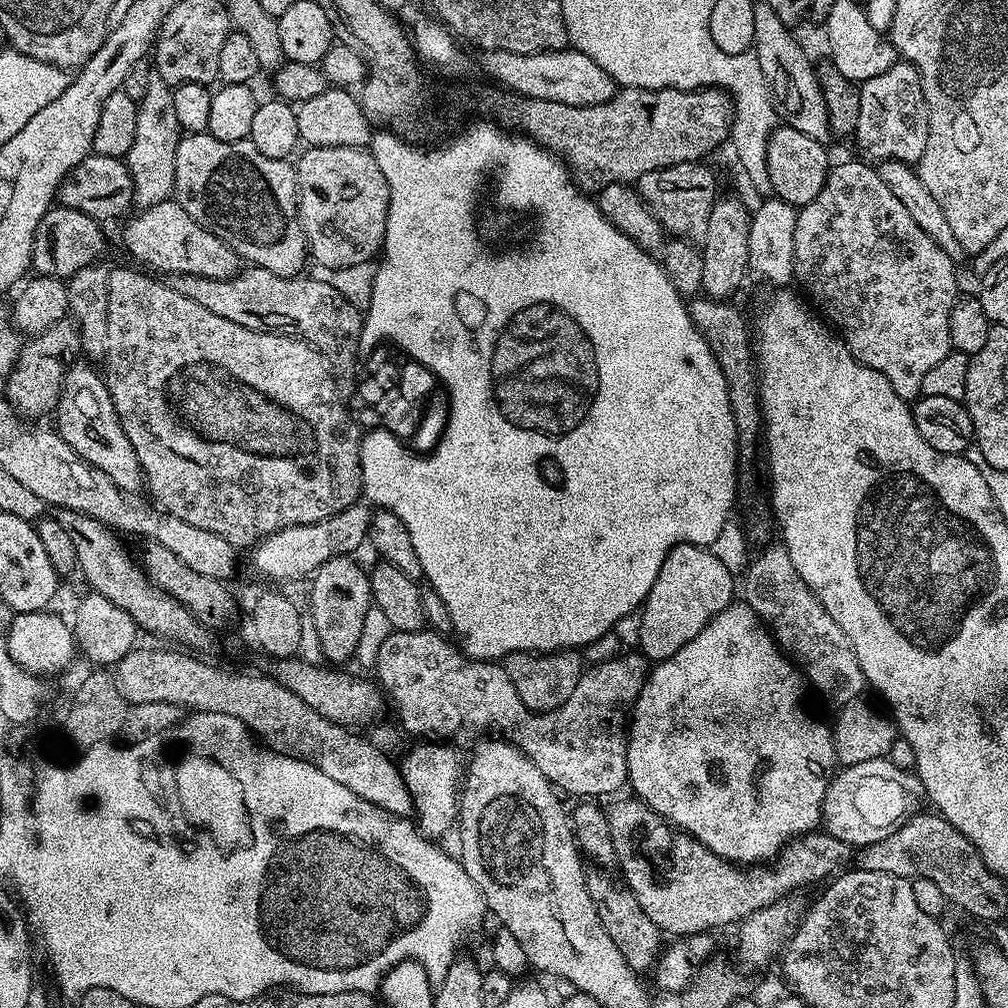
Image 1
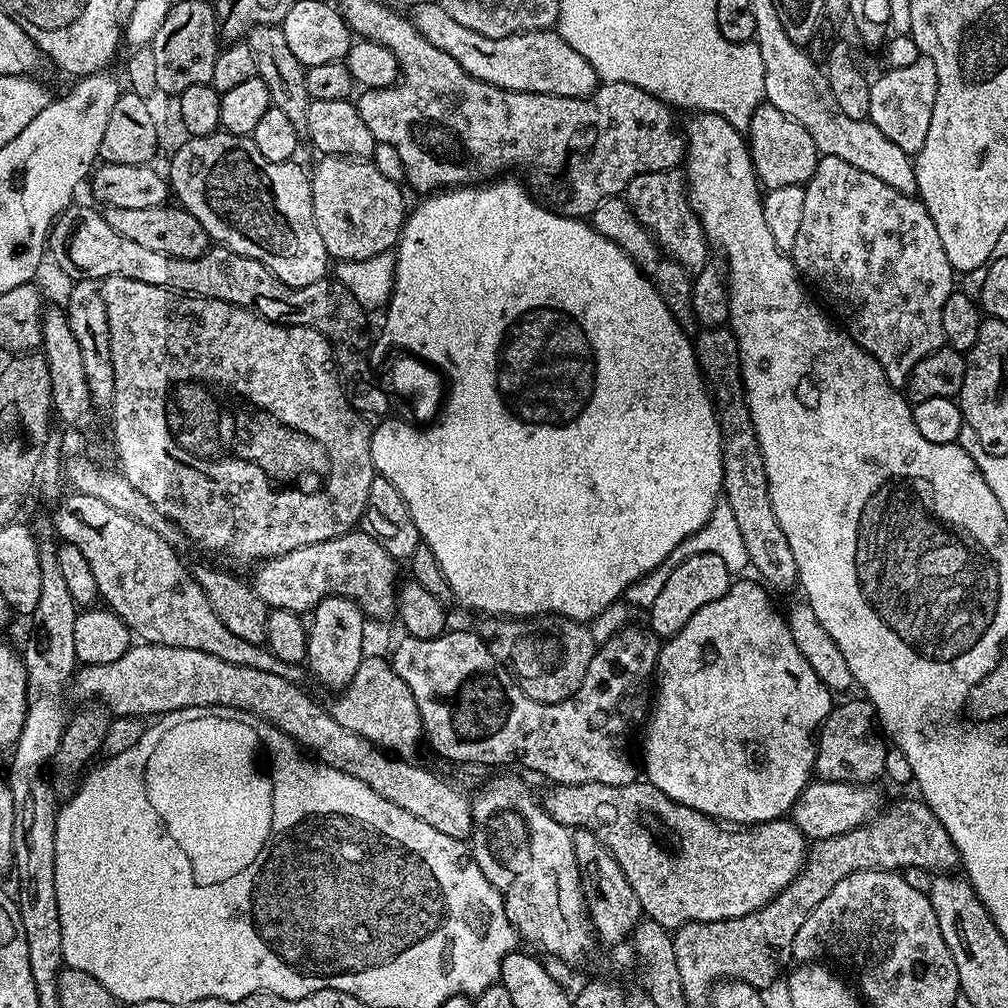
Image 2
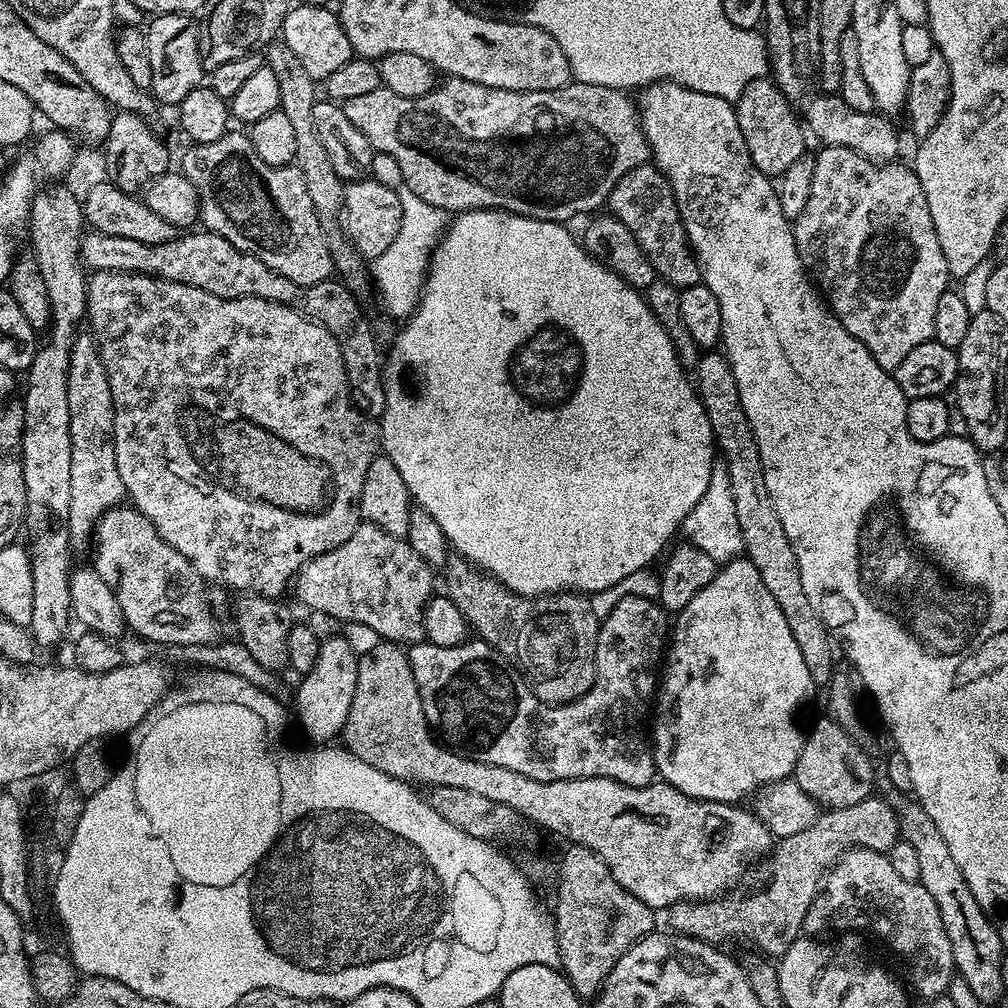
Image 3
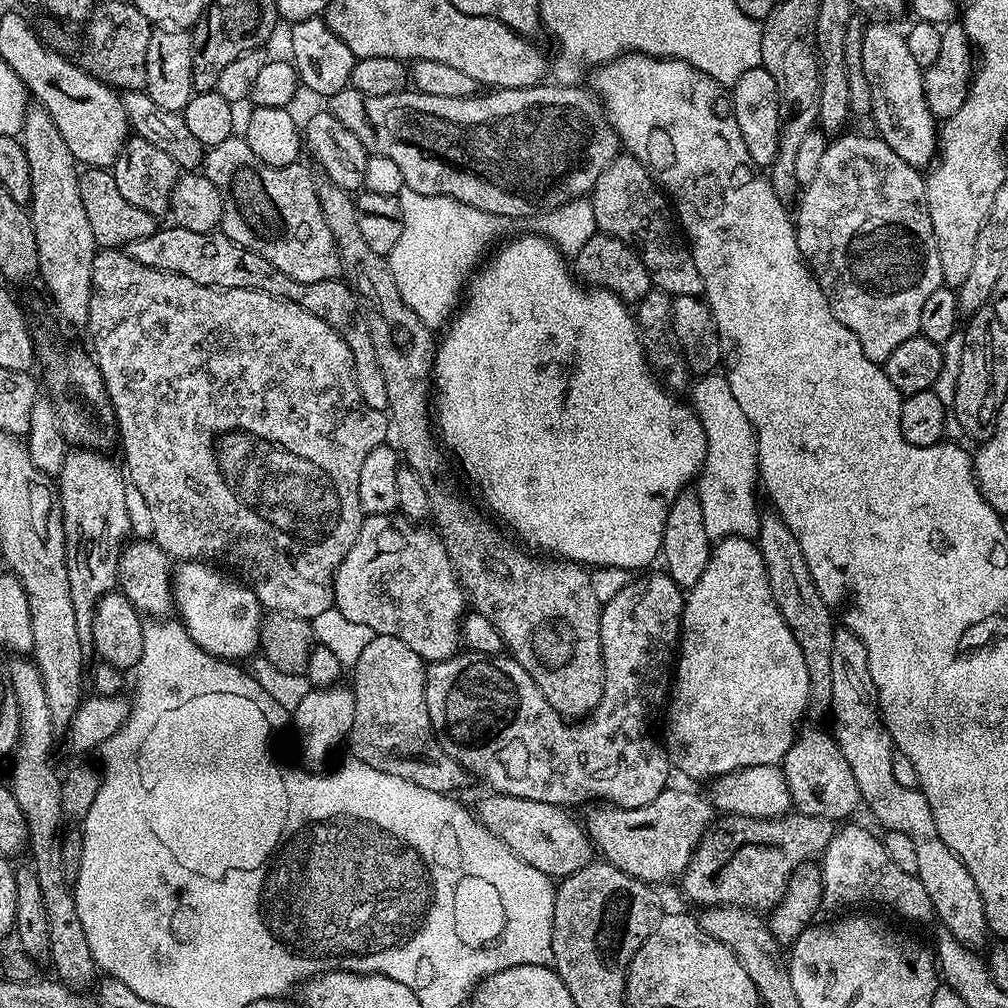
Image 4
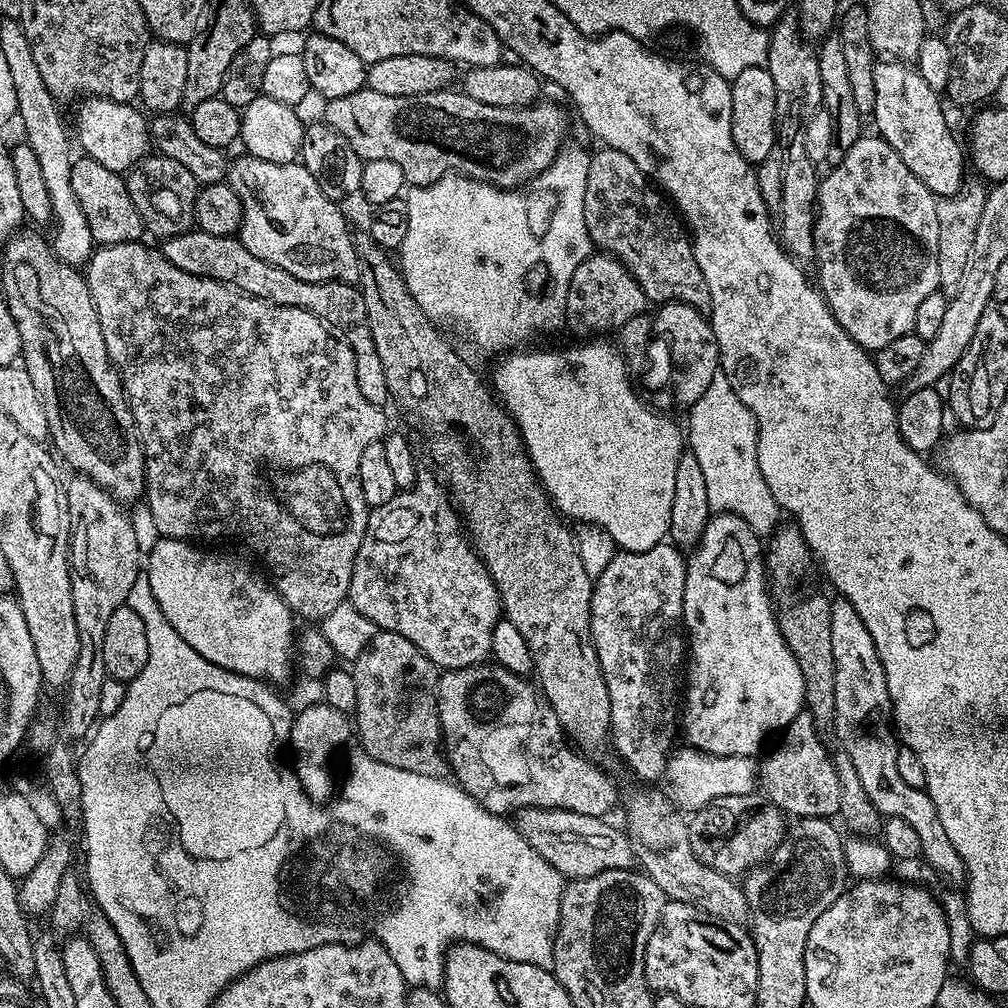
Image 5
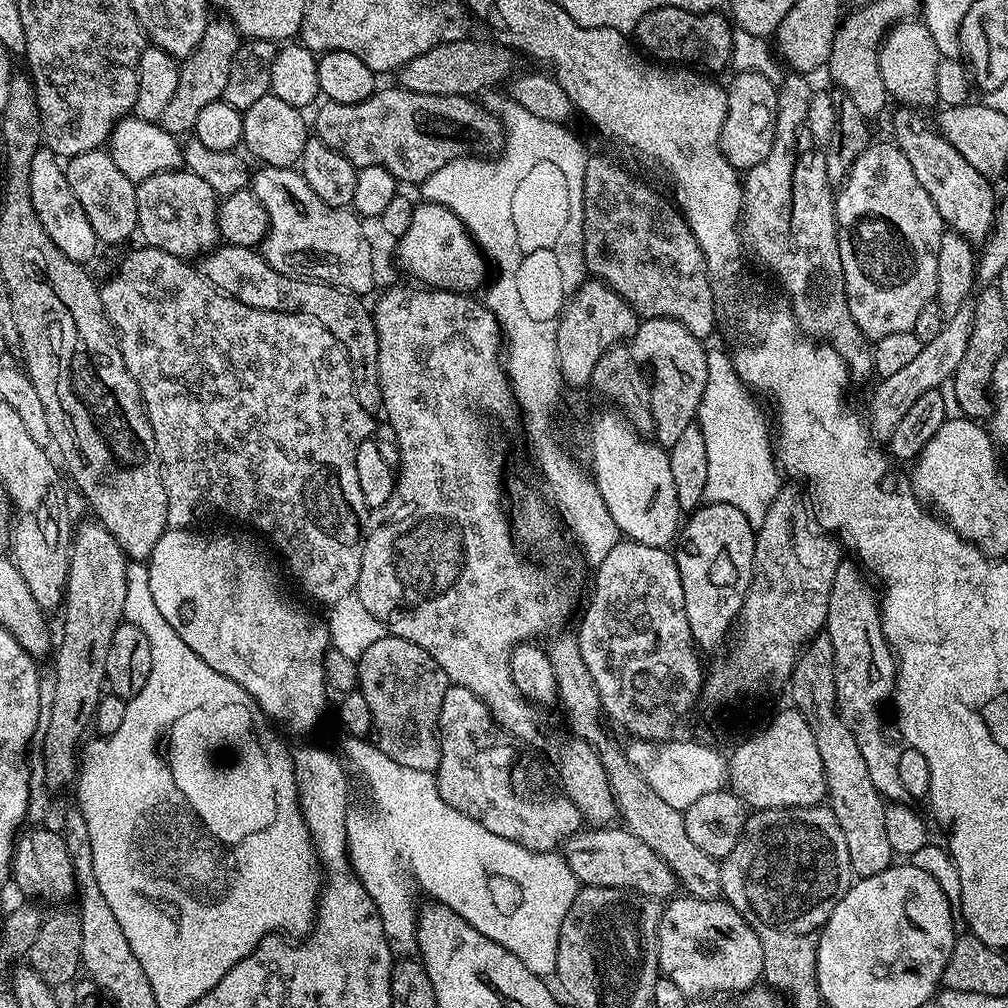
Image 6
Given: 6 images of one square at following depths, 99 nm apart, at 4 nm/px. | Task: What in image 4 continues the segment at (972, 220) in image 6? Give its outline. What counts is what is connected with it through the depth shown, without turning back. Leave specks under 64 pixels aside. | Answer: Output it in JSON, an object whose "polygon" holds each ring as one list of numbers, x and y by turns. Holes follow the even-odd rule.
{"polygon":[[892,22,869,23,864,30,862,42,862,74,866,74,866,82,870,82,870,102,872,103,871,123,876,123,875,131,881,140,910,166,921,170,927,169,938,155,938,121,932,111,926,106,924,93,924,74,914,62,913,55,907,45,907,35,895,28]]}

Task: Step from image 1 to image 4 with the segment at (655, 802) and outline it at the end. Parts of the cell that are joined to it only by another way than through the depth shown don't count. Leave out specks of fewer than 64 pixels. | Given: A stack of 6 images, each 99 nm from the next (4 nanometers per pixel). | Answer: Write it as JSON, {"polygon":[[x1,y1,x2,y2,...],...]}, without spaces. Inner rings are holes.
{"polygon":[[746,536,715,541,702,578,687,589,684,615,680,618,674,679,666,700,668,721,664,732,662,728,662,743,668,749,671,767,692,780,708,782,739,768,779,765,796,741,808,700,810,674,806,674,802,650,774,602,759,543]]}

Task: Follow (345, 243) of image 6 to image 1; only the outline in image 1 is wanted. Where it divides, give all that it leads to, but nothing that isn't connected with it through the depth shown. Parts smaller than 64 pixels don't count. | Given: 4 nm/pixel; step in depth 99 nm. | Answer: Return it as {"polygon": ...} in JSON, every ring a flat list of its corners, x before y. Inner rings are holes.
{"polygon":[[208,131,181,135,178,158,174,158,174,199,186,210,186,214,190,214,190,218,194,218,204,228,209,228,215,236,222,238,222,242,229,244,241,261,247,262,249,265,265,268,279,276,299,277,303,273,300,271,303,270,304,263,306,263,305,268,309,263,308,240,304,237,304,227,300,224,300,210,296,194,296,169,288,160,266,158,266,154,259,152,258,146,254,146,249,139,238,142,222,142,211,136]]}

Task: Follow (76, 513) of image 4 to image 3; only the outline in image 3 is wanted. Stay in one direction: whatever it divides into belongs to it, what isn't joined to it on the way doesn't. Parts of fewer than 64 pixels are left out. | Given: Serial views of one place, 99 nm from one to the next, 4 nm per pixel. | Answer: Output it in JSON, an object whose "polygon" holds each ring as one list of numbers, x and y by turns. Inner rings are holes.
{"polygon":[[88,334,77,335,70,352,68,367,68,397,70,398,70,542,77,553,89,551,100,519,112,508,125,503,126,493,122,486,122,474,118,474,116,443,112,437,114,430,114,398,110,394,110,378,100,357,100,348]]}

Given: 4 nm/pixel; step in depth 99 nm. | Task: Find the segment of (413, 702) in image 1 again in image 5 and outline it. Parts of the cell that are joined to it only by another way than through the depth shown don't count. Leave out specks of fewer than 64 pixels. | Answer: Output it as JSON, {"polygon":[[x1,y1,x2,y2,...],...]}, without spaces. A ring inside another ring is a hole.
{"polygon":[[661,542,641,552,617,551,610,566,595,577,592,586,592,640,598,645,600,665,610,694,610,733,614,752,628,763,640,782,656,782,668,770,668,758,674,751,672,739,678,736,678,709,682,704,682,673,686,668,684,630,684,591,688,565,681,549],[495,662,450,668,441,675,436,695,438,718,442,747,455,783,495,816,507,817,526,808,557,808,574,814,607,817,616,804,615,782,600,769,597,761,573,747,548,701,528,683,525,677]]}

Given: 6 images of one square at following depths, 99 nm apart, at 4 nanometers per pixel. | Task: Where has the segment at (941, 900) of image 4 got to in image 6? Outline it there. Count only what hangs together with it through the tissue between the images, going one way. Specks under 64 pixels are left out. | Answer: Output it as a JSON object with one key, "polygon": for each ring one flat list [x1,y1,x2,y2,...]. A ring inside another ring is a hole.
{"polygon":[[844,558,834,574,834,586,830,586,826,631,830,642,834,642,836,711,842,722,850,726,850,734,854,734,858,742,858,750,866,762,874,790,878,790,885,801,904,802,909,797,898,778,898,762,906,745,895,723,880,713,884,703,887,700,889,703,894,696,896,657,892,655,892,647,886,642,886,634,882,630,877,593,873,585,872,588,868,585,867,579,869,577,859,563]]}

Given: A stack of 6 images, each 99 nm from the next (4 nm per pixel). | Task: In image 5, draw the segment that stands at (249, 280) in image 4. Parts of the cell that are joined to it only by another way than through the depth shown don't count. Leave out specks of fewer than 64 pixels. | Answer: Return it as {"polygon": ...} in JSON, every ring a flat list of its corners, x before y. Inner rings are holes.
{"polygon":[[189,230,177,236,167,237,163,244,165,258,190,274,229,284,231,288,237,288,248,296,268,300,271,304,294,306,298,310,306,310,317,316,341,340,348,343,350,350,354,350,358,390,362,390,366,402,379,408,384,408,389,403,386,370,382,370,382,362,378,359,378,350,374,347,374,334,370,334,370,322,366,318,364,295,356,284,343,284,337,280,306,282,302,278,294,278,294,274,287,270,282,270,270,262,262,262,262,258,254,258,254,254,250,254,250,250,246,250,246,246,242,246,242,242,236,236,219,236]]}

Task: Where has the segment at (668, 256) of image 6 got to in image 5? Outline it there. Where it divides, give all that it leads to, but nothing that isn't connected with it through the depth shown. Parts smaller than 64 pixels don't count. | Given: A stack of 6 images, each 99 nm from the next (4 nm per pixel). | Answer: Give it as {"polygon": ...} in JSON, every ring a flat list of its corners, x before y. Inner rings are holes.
{"polygon":[[603,146,597,149,597,152,591,153,592,161,590,174,586,178,584,199,586,230,590,234,593,245,609,256,617,256,626,266,626,270,630,270,638,286,642,286,649,301,657,305,682,302,701,310,711,309,710,286,706,286,706,277,702,275,702,270,698,270,689,233,681,217,674,211,673,205,657,191,653,181,644,175,643,170,630,158,626,158,626,154,622,154,622,150]]}

